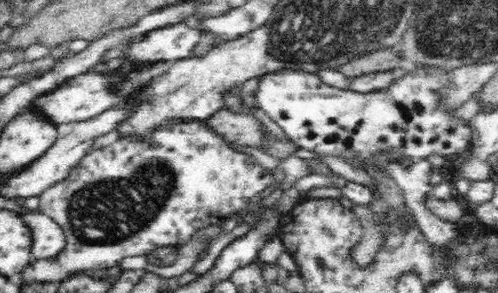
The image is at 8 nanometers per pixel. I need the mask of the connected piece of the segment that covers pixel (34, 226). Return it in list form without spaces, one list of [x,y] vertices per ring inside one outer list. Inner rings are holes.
[[[39,211],[17,213],[21,222],[29,227],[31,248],[30,253],[33,259],[50,258],[62,252],[65,243],[65,235],[61,227],[46,214]]]

